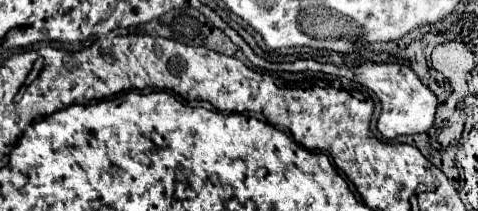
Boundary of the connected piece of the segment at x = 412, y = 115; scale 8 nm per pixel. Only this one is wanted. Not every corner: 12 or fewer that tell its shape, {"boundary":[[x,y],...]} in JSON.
{"boundary":[[363,63],[383,137],[433,127],[437,97],[401,63]]}

